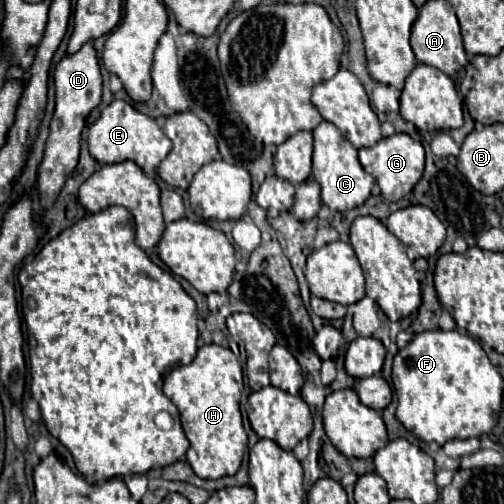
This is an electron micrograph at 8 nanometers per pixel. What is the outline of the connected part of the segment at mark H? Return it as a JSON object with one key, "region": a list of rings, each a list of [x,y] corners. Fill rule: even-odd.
{"region":[[[205,344],[187,366],[177,366],[163,384],[165,396],[177,406],[183,430],[191,442],[185,458],[199,478],[217,480],[233,476],[241,468],[247,448],[247,432],[239,410],[243,370],[237,356],[219,344]]]}

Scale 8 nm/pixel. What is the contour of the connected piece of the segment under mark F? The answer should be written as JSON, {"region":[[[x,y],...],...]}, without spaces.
{"region":[[[425,330],[413,336],[413,340],[401,348],[393,360],[393,388],[399,400],[397,418],[401,424],[425,442],[437,442],[443,446],[453,438],[479,438],[497,424],[503,398],[503,378],[499,370],[489,362],[481,344],[459,330]]]}

